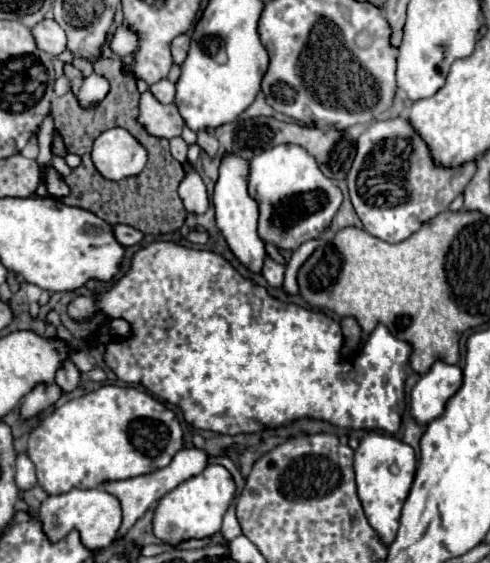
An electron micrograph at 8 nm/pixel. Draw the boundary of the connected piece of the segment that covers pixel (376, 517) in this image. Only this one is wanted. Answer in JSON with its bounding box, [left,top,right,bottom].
[354,432,416,544]

